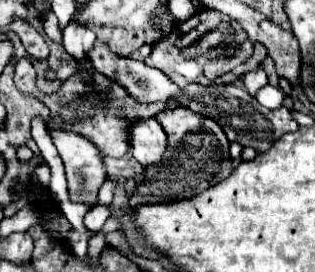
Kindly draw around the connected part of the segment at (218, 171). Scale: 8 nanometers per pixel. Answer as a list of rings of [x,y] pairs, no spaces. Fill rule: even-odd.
[[[173,108],[163,110],[155,116],[167,134],[167,150],[163,154],[163,162],[157,166],[147,166],[145,174],[129,198],[129,206],[137,208],[139,204],[153,204],[153,202],[175,202],[183,198],[191,198],[209,186],[225,180],[233,166],[229,156],[229,140],[221,126],[195,114],[187,108]],[[155,168],[155,170],[153,170]]]

